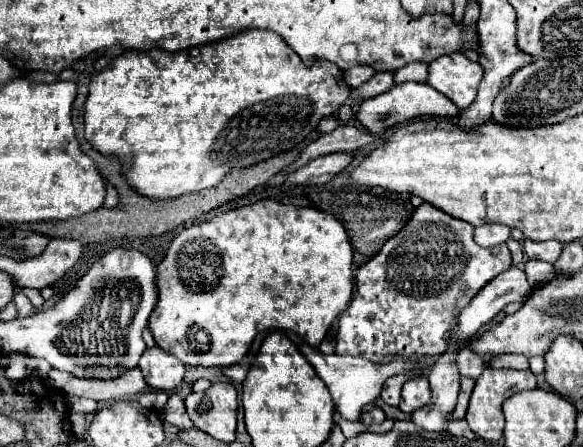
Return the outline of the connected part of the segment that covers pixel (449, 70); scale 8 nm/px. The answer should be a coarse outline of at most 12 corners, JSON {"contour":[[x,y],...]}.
{"contour":[[462,52],[428,64],[428,84],[460,110],[476,100],[484,68]]}

